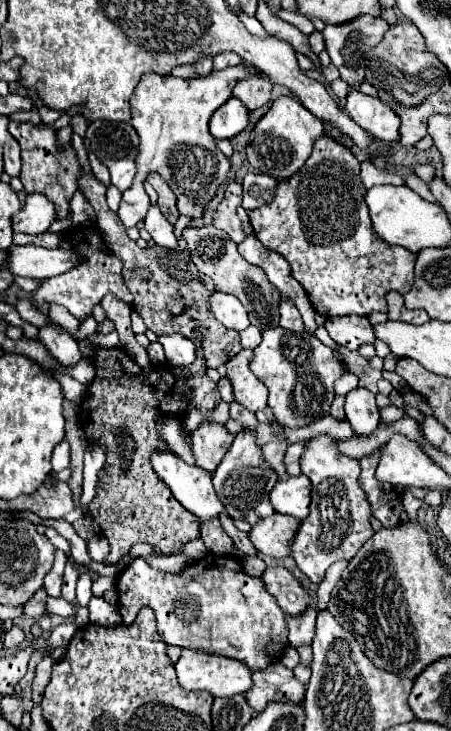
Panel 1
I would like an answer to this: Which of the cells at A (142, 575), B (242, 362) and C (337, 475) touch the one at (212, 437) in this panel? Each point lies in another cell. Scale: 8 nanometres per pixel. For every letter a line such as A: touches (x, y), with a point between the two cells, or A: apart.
A: apart
B: apart
C: apart

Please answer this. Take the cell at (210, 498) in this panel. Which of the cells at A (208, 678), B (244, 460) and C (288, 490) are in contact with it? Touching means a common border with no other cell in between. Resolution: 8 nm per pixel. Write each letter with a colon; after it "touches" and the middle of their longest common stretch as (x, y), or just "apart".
A: apart
B: touches (218, 496)
C: apart

